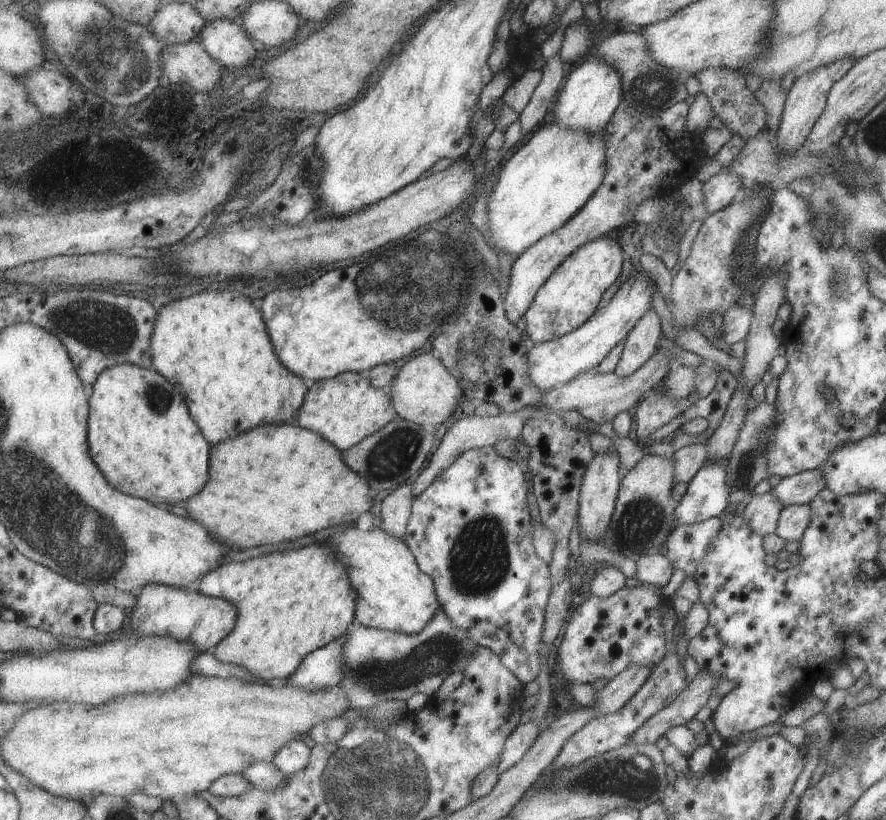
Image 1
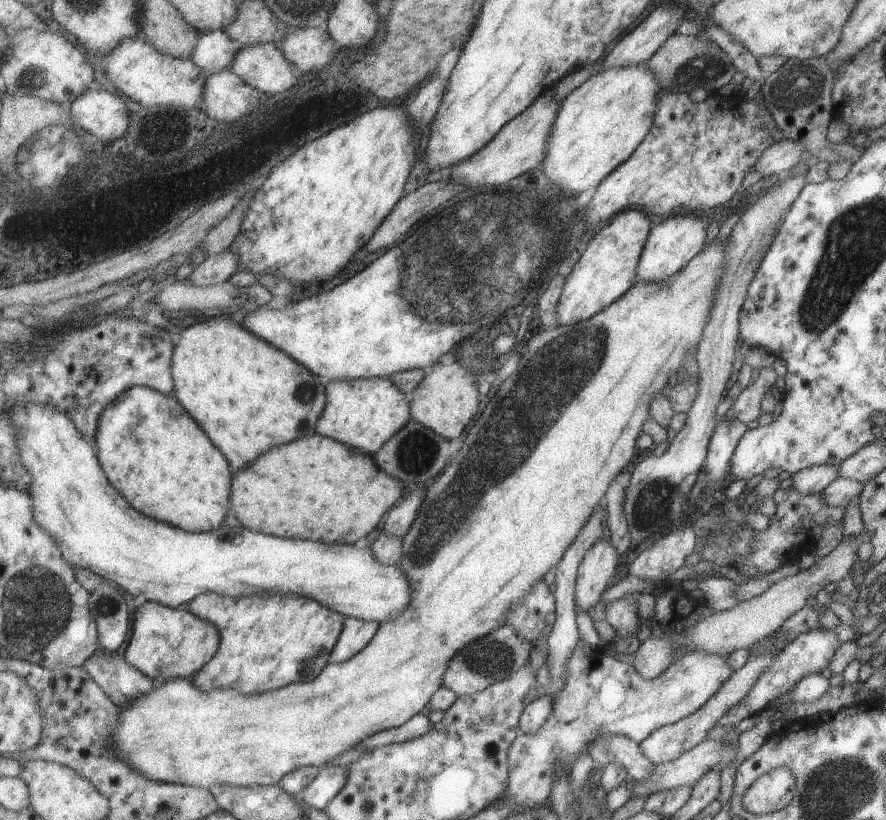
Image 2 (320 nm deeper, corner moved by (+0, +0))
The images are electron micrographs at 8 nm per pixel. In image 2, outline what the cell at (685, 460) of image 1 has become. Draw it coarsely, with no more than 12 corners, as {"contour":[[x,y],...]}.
{"contour":[[759,368],[757,379],[742,388],[723,417],[745,424],[758,418],[759,402],[776,377]]}

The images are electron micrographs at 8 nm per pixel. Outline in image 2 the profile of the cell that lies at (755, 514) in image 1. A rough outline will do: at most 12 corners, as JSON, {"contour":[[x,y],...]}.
{"contour":[[836,464],[808,466],[791,487],[821,493],[837,477]]}

